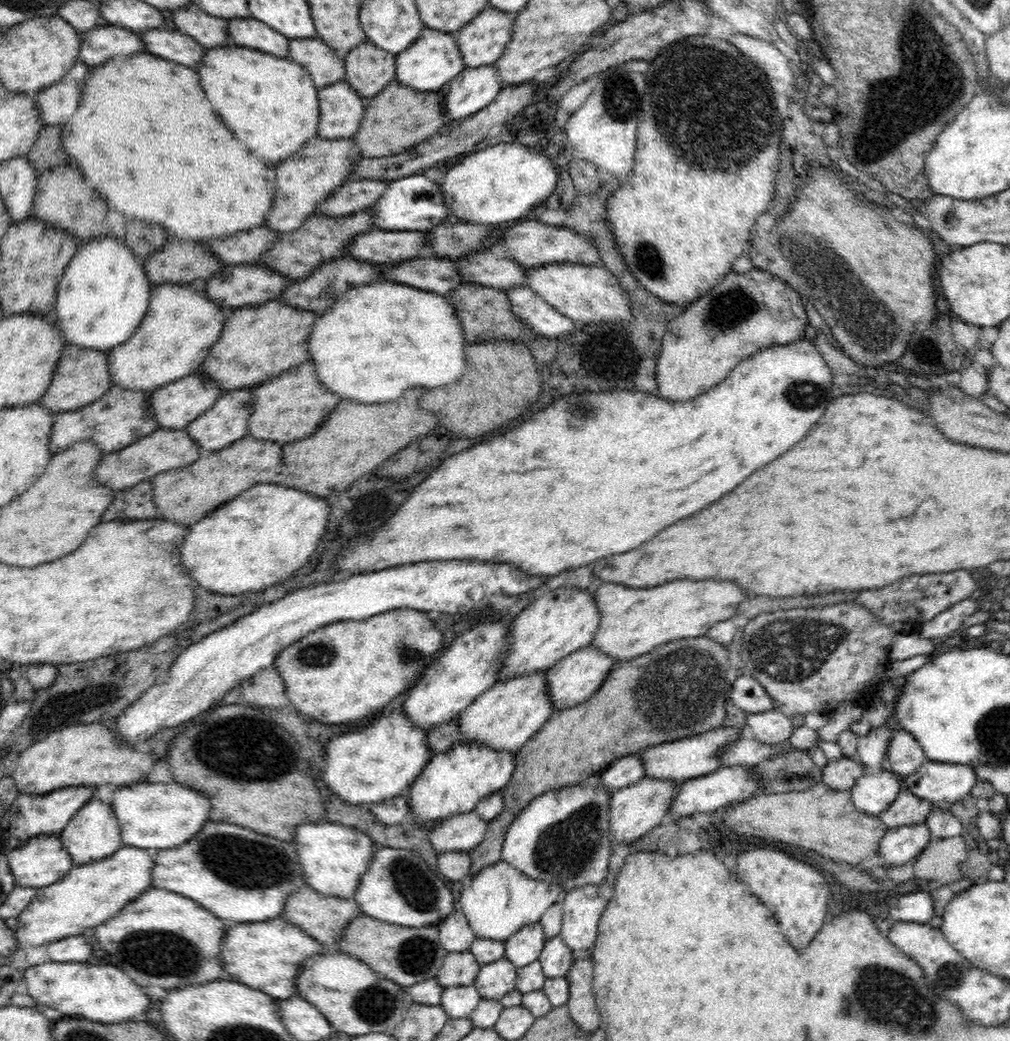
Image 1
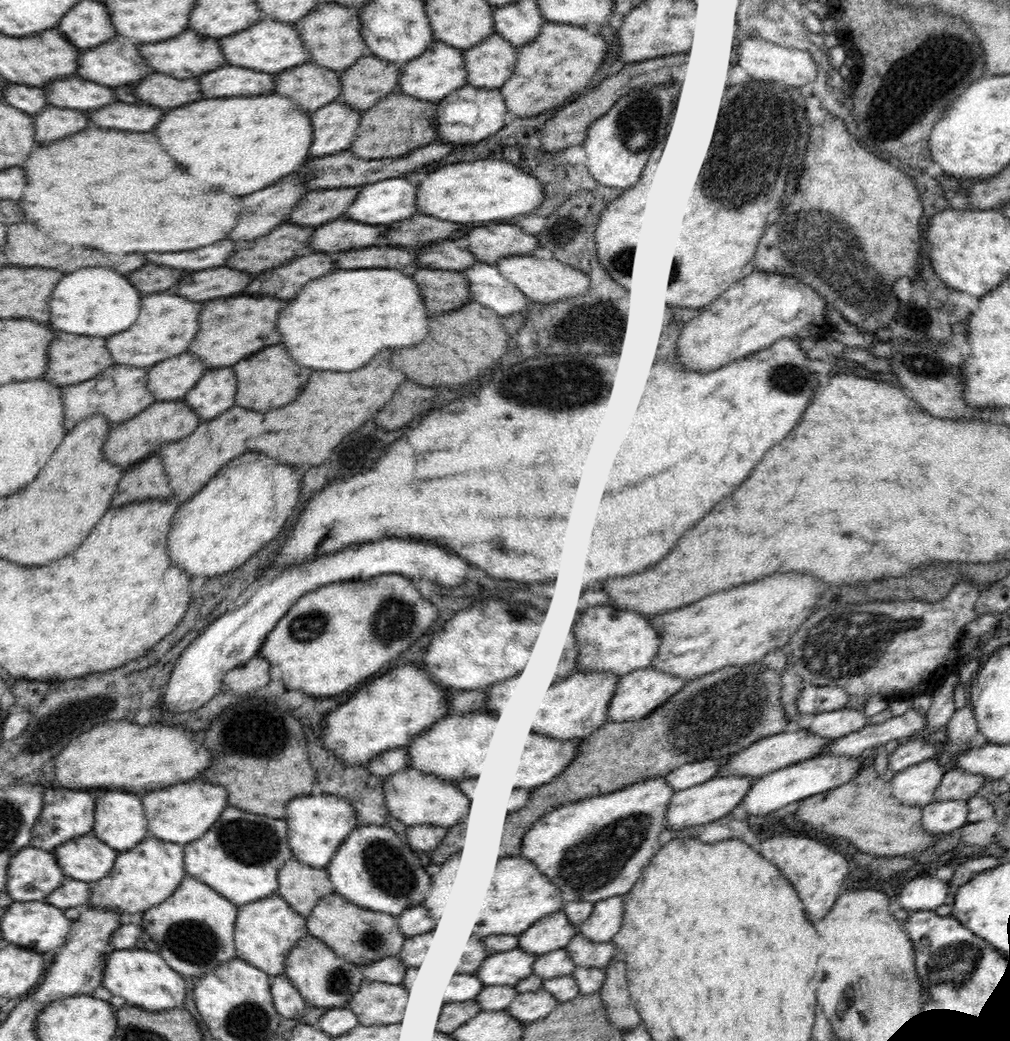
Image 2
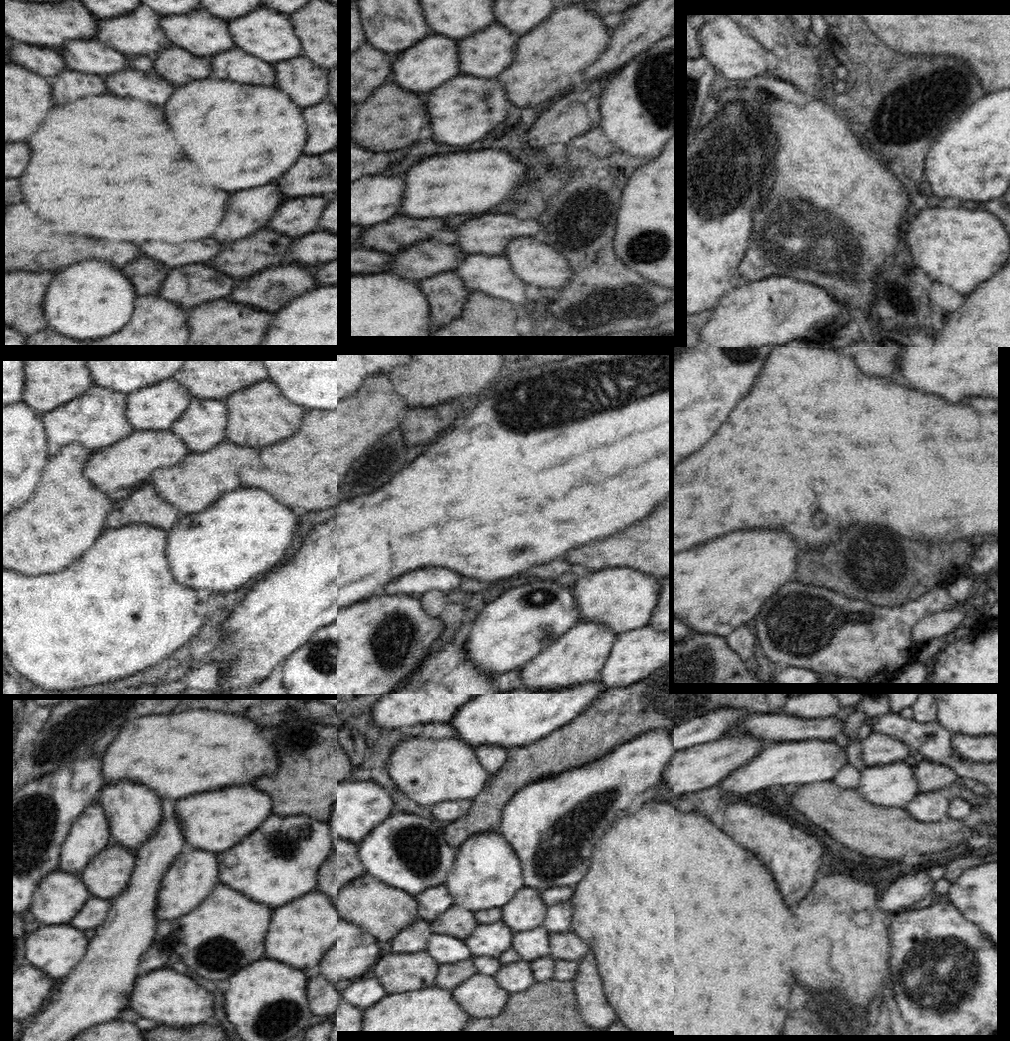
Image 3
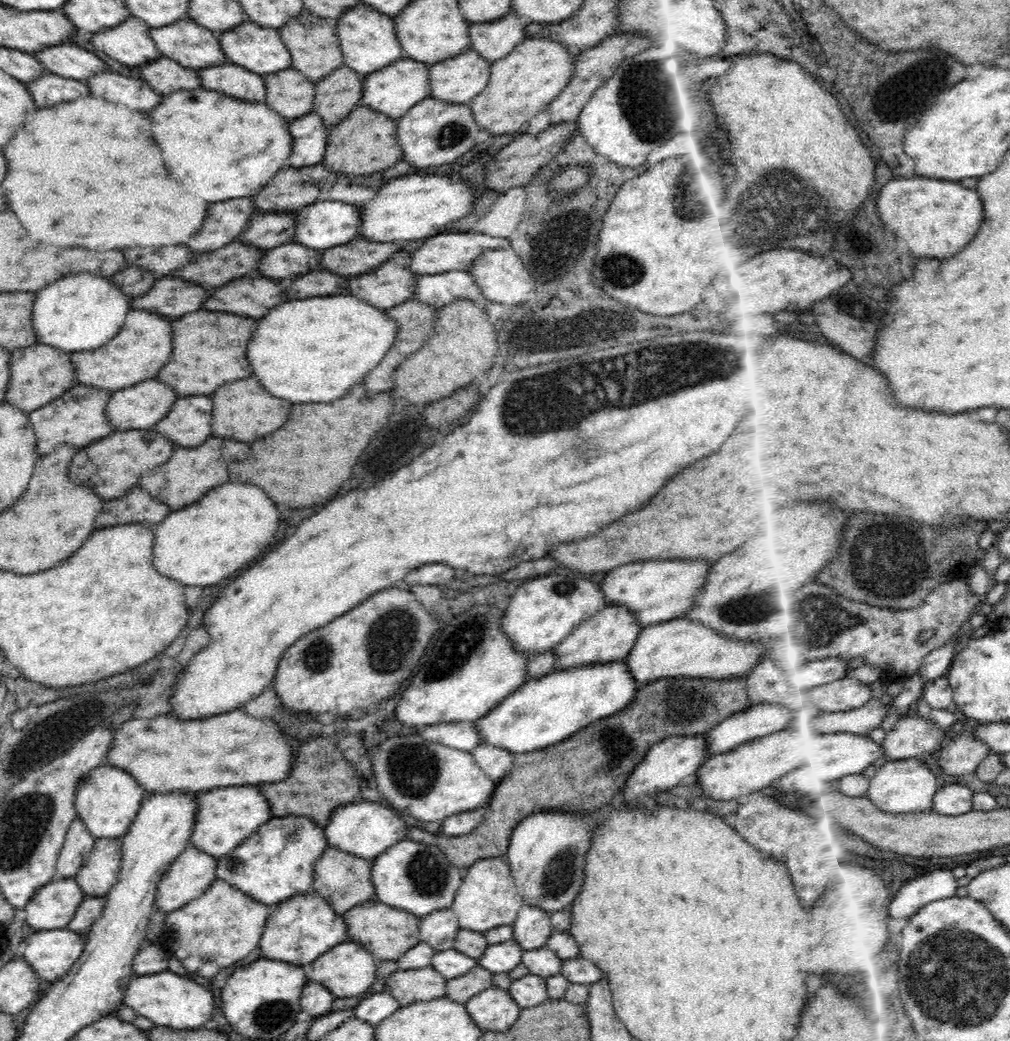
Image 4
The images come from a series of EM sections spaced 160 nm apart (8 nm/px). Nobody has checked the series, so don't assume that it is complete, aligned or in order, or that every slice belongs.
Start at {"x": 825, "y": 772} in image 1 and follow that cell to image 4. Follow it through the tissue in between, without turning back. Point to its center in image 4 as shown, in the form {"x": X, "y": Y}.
{"x": 914, "y": 738}

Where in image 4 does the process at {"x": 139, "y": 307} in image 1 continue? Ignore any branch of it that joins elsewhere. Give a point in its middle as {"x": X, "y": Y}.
{"x": 80, "y": 314}

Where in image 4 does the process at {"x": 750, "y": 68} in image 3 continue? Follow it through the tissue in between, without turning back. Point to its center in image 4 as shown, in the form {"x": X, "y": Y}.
{"x": 693, "y": 20}

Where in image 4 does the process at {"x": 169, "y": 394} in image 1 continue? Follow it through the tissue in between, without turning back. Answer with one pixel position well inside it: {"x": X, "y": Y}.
{"x": 140, "y": 407}

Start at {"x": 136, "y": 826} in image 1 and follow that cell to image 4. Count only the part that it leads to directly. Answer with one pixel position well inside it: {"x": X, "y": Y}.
{"x": 224, "y": 817}

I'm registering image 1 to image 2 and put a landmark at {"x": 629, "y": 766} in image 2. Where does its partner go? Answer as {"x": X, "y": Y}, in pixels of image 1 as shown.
{"x": 589, "y": 744}

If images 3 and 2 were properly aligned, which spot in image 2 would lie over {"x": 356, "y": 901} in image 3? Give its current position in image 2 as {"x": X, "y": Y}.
{"x": 335, "y": 925}

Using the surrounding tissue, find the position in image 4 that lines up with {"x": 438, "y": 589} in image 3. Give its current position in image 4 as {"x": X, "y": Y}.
{"x": 445, "y": 591}

